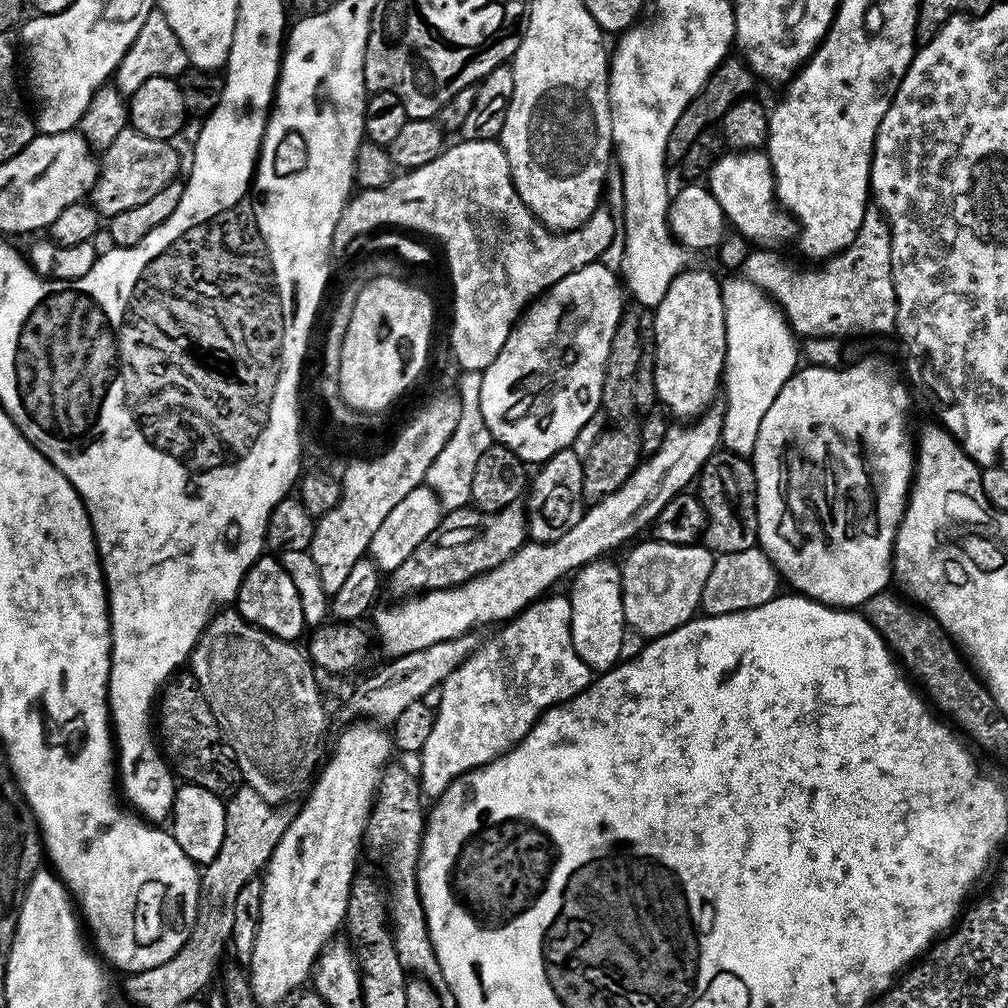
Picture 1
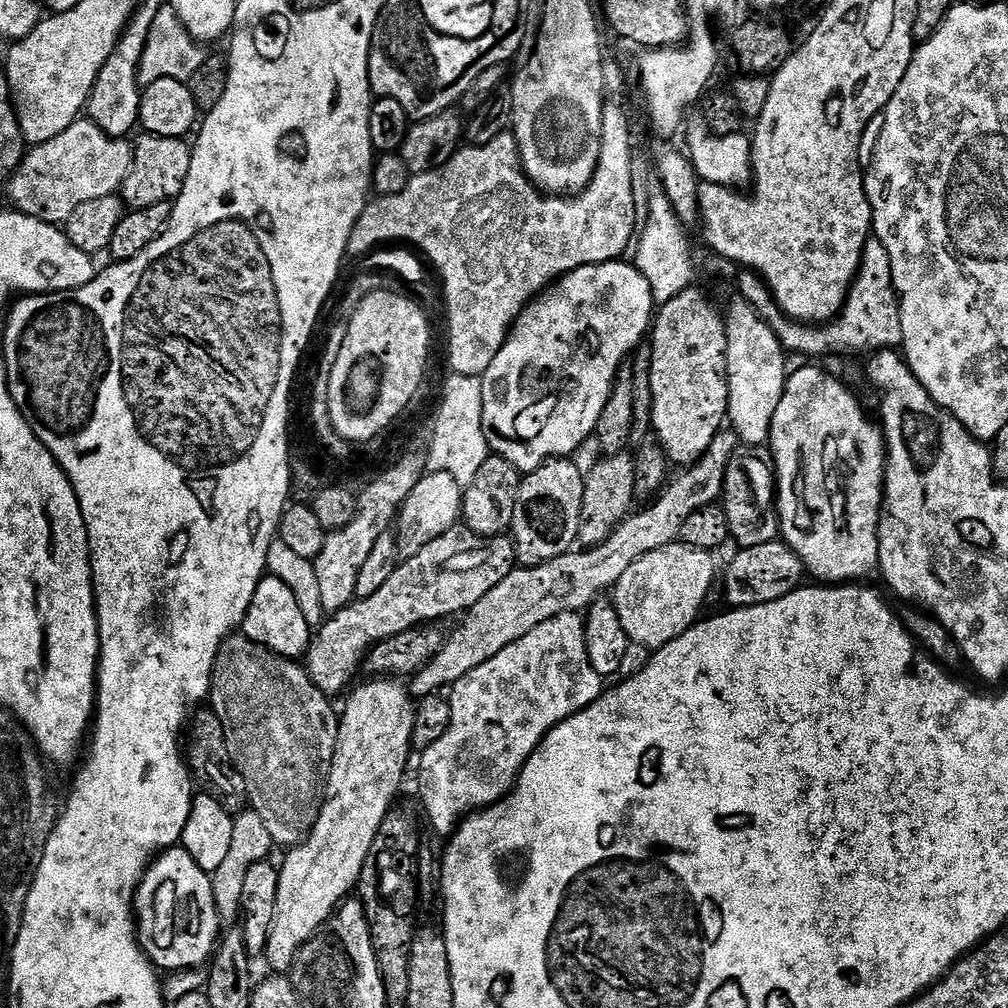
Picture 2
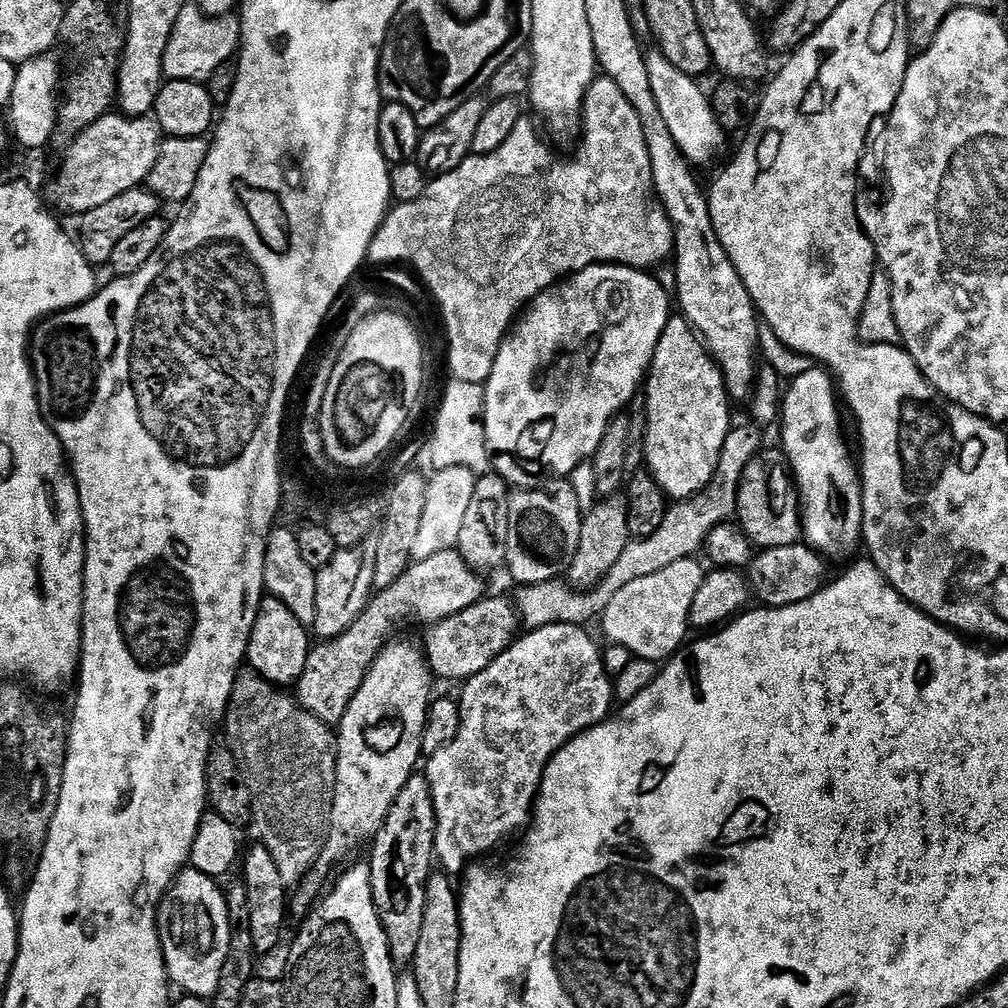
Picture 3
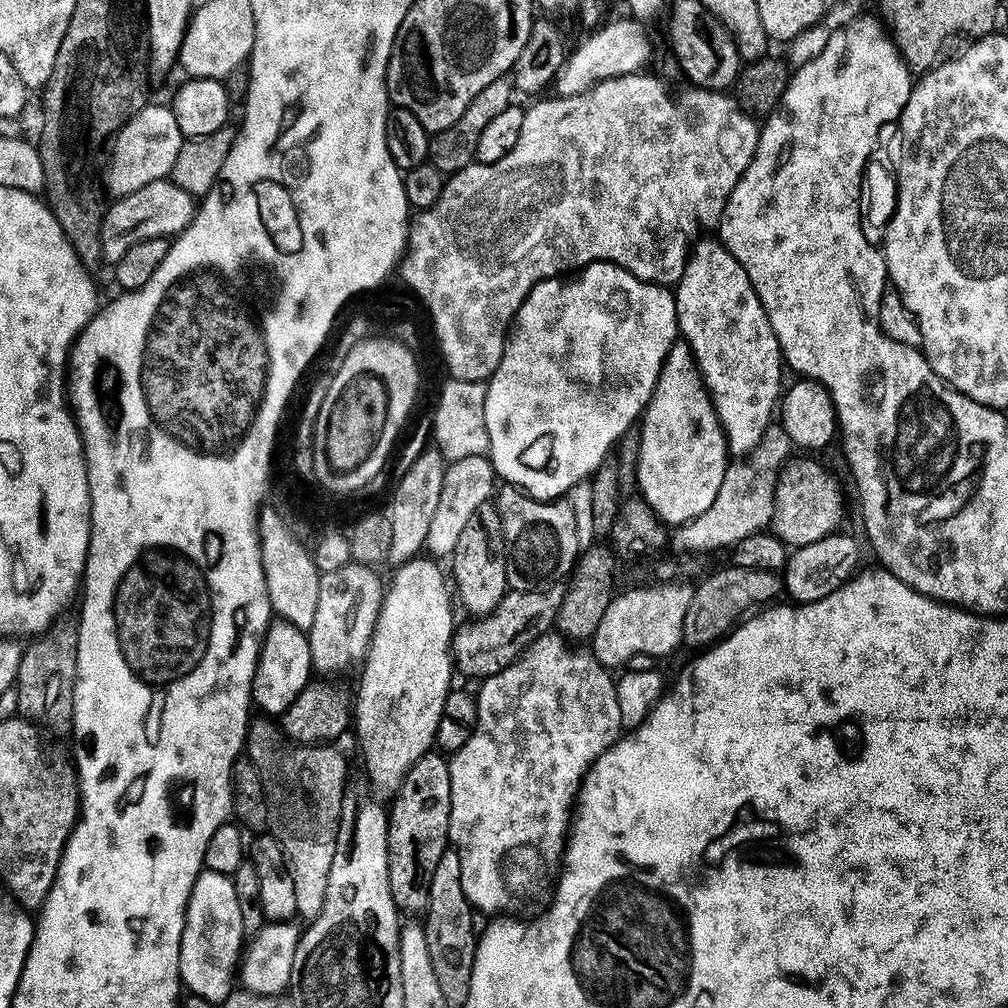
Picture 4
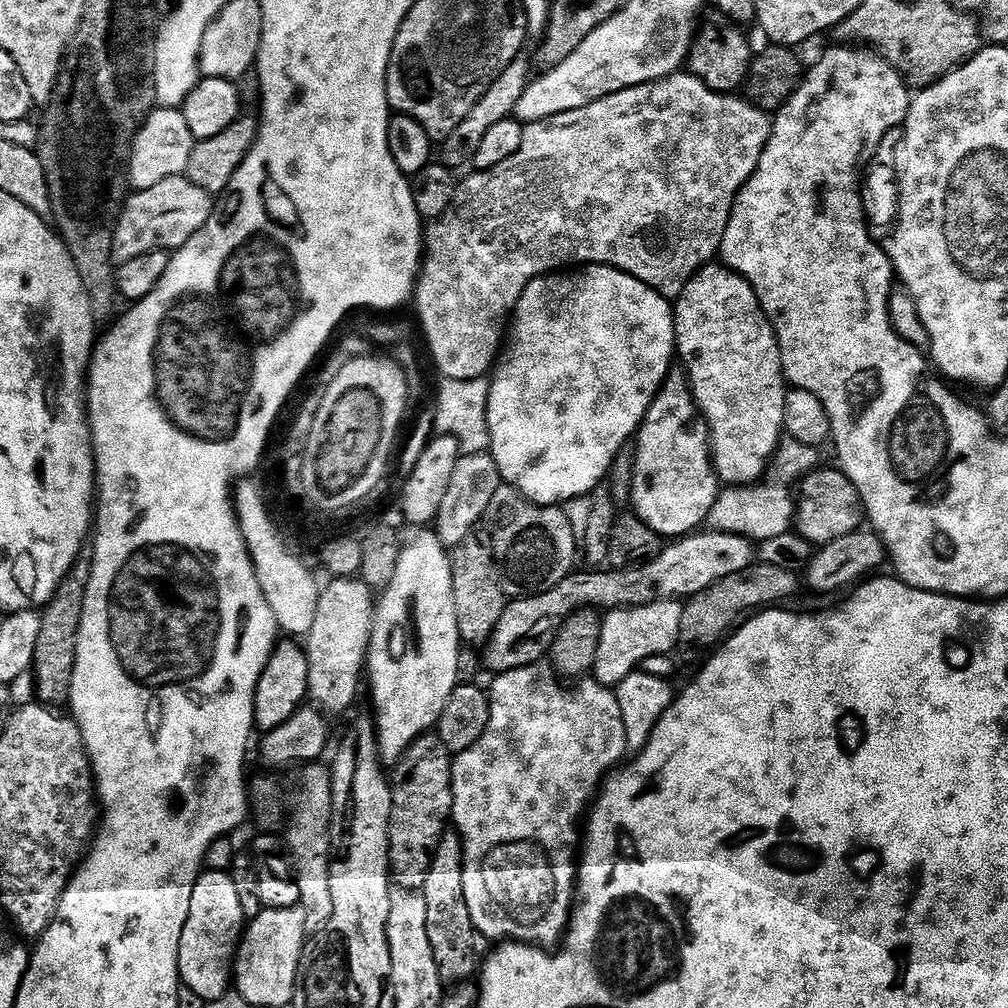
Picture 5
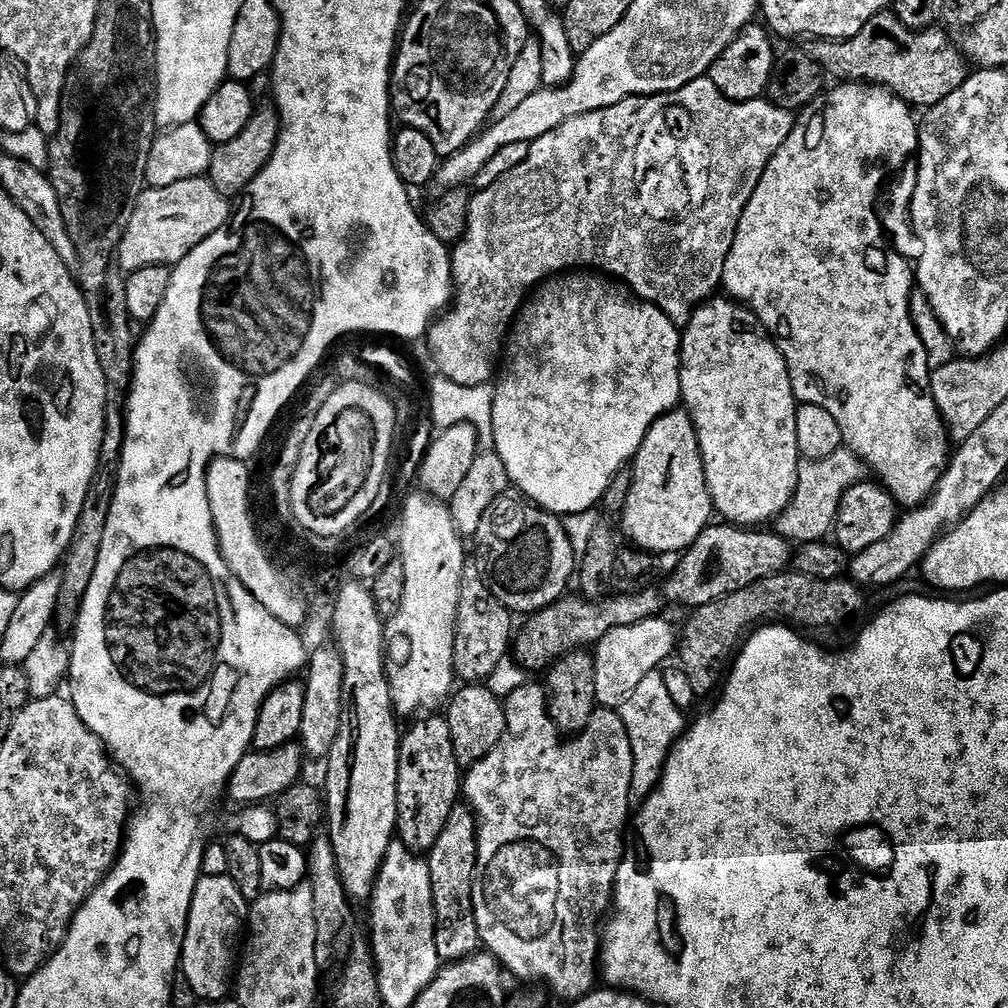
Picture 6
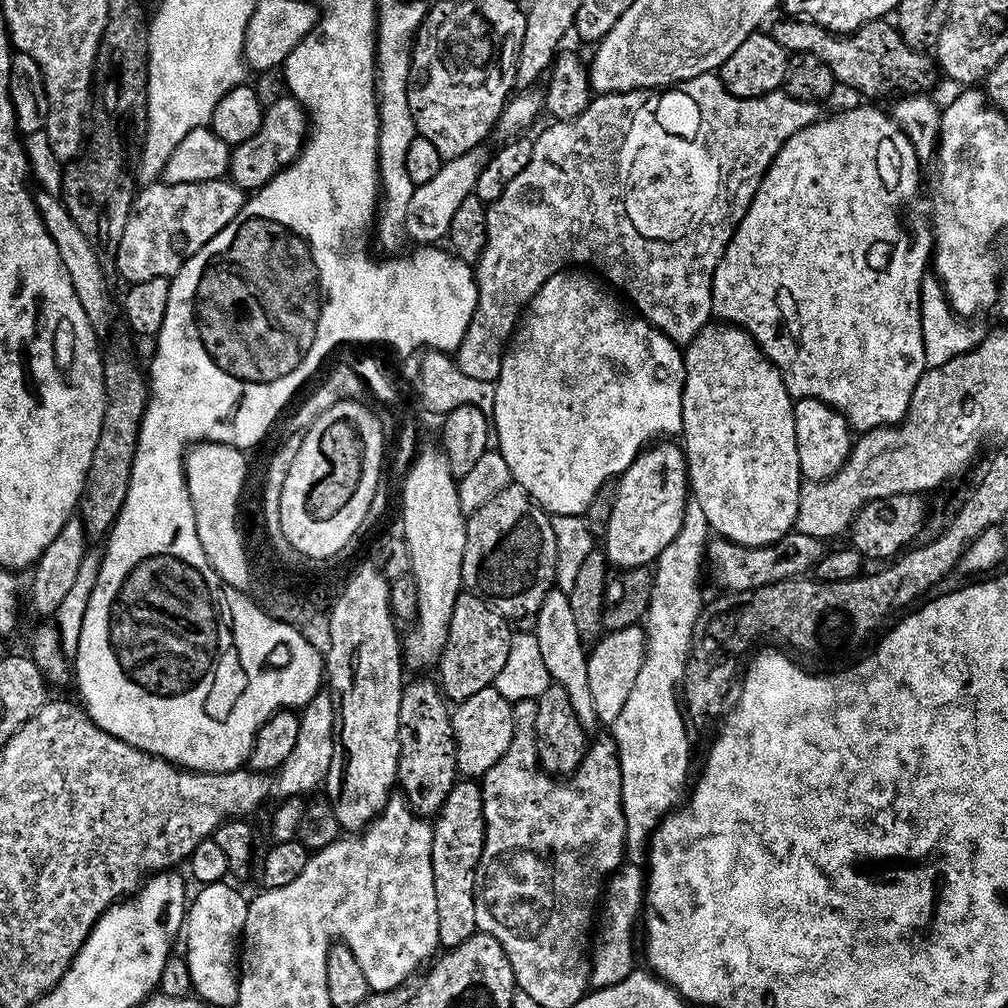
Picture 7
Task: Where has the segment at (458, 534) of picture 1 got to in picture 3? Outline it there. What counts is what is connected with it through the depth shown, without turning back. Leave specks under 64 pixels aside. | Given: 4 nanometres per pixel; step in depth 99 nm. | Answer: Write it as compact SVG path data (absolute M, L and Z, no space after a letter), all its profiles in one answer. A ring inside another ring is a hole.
M442 550L442 554L434 554L434 558L412 562L392 586L377 591L373 595L372 599L368 601L366 610L362 610L362 614L358 614L358 618L343 634L336 637L335 640L320 640L317 643L317 648L315 645L309 651L306 658L306 670L302 670L300 679L294 685L296 699L306 711L314 714L314 718L333 726L339 725L354 698L354 694L358 694L370 666L376 661L376 655L384 649L385 644L393 639L392 631L403 620L420 619L424 626L431 626L466 610L466 607L483 599L486 589L484 589L482 580L483 577L472 572L468 563L460 557L459 551L456 550Z

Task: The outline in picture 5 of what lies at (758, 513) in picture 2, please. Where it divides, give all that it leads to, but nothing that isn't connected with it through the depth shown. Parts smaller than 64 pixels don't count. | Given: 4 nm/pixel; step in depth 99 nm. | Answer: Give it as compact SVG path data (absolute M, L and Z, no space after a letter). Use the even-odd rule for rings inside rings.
M835 467L823 468L811 472L799 485L794 521L795 531L814 546L830 544L852 532L859 532L866 520L864 501L860 499L854 482Z

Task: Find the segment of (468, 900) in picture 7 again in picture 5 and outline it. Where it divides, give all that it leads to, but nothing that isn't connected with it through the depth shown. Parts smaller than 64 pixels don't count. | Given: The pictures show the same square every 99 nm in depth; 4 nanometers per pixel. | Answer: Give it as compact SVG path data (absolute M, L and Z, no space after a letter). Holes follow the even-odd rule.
M445 831L436 847L434 862L426 874L422 895L426 902L426 934L430 934L430 950L434 950L440 981L446 986L467 984L478 972L478 933L472 924L470 909L466 907L466 890L462 890L463 869L464 844L455 831Z

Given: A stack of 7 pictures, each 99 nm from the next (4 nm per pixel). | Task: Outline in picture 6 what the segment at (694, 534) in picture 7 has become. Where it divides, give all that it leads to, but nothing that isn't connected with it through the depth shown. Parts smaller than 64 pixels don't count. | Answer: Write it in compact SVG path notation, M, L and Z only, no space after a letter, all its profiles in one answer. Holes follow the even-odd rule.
M659 671L646 674L642 682L618 711L626 726L626 734L630 734L630 750L634 750L634 778L632 779L632 795L643 798L656 789L660 776L664 773L664 763L668 760L668 751L676 743L681 732L685 731L686 719L680 713L672 692L666 681L660 677Z

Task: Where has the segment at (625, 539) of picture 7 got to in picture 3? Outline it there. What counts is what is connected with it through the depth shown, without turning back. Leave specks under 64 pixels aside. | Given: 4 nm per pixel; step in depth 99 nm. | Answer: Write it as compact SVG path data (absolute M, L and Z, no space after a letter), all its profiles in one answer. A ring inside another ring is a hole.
M669 315L646 377L648 429L644 463L669 501L690 500L710 482L722 446L734 427L724 375L695 328L683 315Z

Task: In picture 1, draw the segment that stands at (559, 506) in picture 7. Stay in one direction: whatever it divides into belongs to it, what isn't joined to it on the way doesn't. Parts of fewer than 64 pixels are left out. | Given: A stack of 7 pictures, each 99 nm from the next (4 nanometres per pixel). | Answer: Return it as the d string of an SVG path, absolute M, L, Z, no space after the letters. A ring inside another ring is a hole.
M601 262L591 264L574 274L570 278L562 278L551 290L544 293L527 312L521 316L516 324L515 330L510 334L506 346L502 346L502 354L486 369L482 374L482 416L486 426L490 430L493 441L502 447L508 447L518 458L528 466L543 466L550 458L554 458L559 452L569 451L573 447L575 439L586 427L586 422L602 412L602 390L606 382L606 362L610 362L610 346L614 346L614 334L618 334L618 326L622 322L626 311L624 296L626 298L626 288L621 277L616 276L607 268L607 263Z

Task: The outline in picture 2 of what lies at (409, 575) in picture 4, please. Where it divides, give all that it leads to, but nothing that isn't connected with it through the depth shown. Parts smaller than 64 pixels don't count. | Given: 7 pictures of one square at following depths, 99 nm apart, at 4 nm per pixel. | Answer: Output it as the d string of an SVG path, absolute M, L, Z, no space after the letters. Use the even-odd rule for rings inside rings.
M376 678L371 682L366 682L370 684L362 685L361 688L349 698L348 705L345 706L344 712L342 708L342 715L339 717L340 733L336 739L336 753L332 759L332 768L328 771L328 782L324 790L324 802L320 806L320 816L314 822L314 826L310 830L308 837L306 837L301 844L297 844L295 848L291 849L291 851L285 855L288 857L285 858L284 864L281 863L279 865L278 900L274 902L274 922L270 922L268 951L266 953L266 961L268 960L268 964L272 967L271 971L273 973L287 973L289 969L291 969L294 958L303 944L332 917L332 913L335 912L345 900L349 899L351 892L348 891L350 891L351 888L353 891L353 889L359 885L362 866L366 862L366 854L370 854L370 846L374 846L374 838L378 834L382 822L388 817L389 811L393 807L392 799L395 798L396 791L399 790L400 783L404 780L404 771L408 768L408 752L411 753L413 751L412 731L414 730L414 714L416 713L413 697L406 694L405 685L395 684L395 682L396 680L392 678Z

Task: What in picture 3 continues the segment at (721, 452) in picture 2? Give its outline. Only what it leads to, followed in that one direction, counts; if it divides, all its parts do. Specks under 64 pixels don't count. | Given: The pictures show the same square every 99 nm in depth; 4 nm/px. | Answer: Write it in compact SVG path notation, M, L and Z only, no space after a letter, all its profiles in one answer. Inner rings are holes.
M756 426L752 428L733 427L722 446L722 454L718 458L718 466L710 482L690 500L673 503L668 509L666 518L648 536L629 539L626 550L618 557L618 562L610 569L610 574L602 578L594 587L581 590L573 588L563 579L557 578L541 584L526 584L517 587L514 603L525 629L531 630L550 626L551 624L578 624L588 626L592 619L603 617L606 606L614 599L614 594L626 586L626 582L634 582L638 578L646 578L649 574L658 574L658 570L666 570L673 562L682 562L695 557L704 547L704 540L714 530L714 526L729 523L736 515L736 499L738 486L746 466L761 451L760 432Z

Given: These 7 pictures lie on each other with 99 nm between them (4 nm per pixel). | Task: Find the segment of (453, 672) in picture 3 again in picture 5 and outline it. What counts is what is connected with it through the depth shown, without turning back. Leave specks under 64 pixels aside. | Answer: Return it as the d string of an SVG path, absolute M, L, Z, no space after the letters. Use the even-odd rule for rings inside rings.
M697 530L669 543L658 558L639 566L619 570L574 570L558 586L536 596L521 595L513 602L505 603L502 618L494 628L494 634L483 645L483 667L492 673L518 670L522 666L541 663L551 653L554 638L562 626L582 608L611 610L613 608L637 608L663 600L687 601L702 590L752 567L758 552L753 541L738 534L726 534L711 530Z

